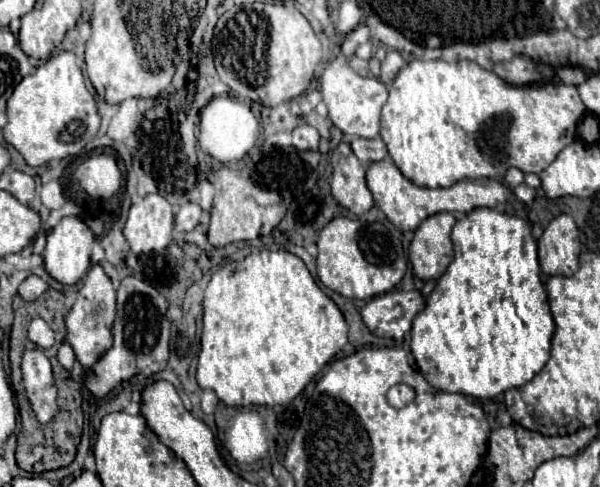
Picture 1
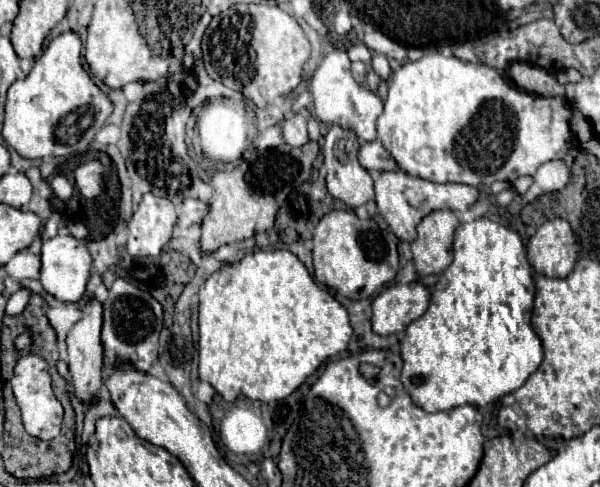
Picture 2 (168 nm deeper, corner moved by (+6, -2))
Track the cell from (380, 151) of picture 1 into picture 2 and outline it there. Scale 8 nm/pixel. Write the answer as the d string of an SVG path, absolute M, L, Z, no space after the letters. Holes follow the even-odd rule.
M370 141L370 143L362 143L358 149L358 161L364 169L368 169L370 173L380 173L380 171L394 171L398 169L396 161L392 159L392 155L382 147L380 141Z

